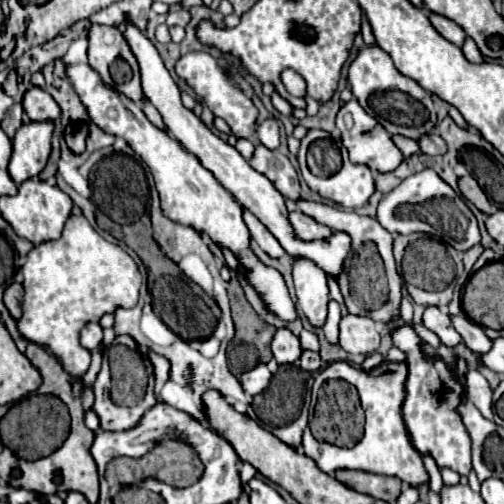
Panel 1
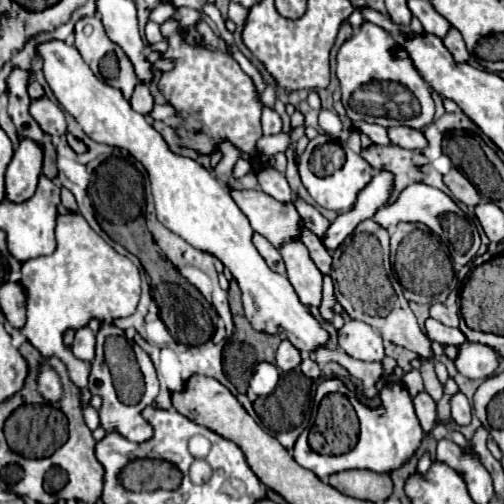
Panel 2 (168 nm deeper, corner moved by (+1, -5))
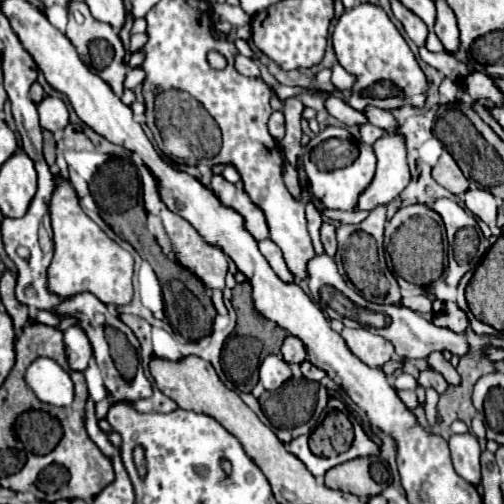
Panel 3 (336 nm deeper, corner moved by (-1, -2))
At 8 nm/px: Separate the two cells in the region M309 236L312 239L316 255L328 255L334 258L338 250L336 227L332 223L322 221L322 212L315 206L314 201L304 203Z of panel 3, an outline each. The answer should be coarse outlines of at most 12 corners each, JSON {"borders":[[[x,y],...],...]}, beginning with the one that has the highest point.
{"borders":[[[304,203],[309,236],[316,255],[326,254],[320,238],[322,212]],[[322,223],[320,238],[326,255],[338,250],[334,224]]]}

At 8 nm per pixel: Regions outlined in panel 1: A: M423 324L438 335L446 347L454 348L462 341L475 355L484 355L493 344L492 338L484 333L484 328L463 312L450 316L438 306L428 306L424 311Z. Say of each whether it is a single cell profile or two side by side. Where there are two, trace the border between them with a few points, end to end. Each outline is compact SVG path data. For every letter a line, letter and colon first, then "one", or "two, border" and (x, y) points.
A: two, border (451, 316), (451, 324), (462, 340)

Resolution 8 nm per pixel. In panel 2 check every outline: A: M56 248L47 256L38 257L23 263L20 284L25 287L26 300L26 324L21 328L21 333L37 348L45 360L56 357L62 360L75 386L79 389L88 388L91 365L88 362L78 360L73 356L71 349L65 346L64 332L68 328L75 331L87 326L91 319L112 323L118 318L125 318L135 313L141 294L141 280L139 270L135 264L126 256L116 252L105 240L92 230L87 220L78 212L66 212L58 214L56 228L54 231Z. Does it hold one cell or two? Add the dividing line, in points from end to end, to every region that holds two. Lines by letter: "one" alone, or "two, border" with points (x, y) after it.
A: one

